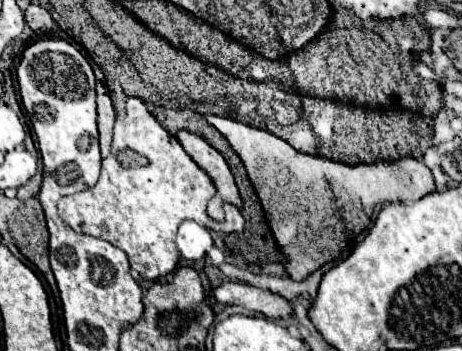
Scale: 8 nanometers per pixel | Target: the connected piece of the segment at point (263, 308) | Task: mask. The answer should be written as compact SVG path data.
M238 281L218 285L214 289L214 299L222 305L242 305L272 319L288 319L292 315L292 307L284 297Z

